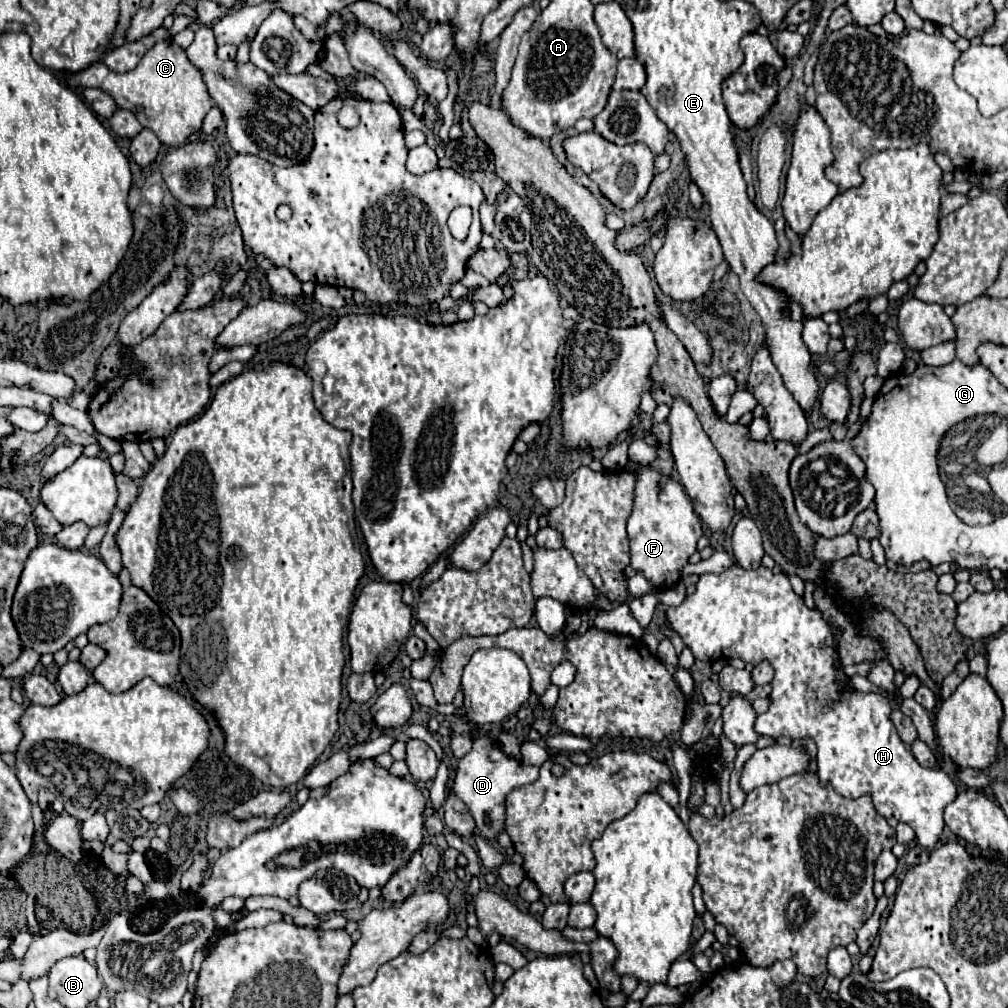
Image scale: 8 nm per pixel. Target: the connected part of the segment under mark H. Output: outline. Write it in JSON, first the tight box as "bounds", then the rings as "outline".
{"bounds":[660,566,958,850],"outline":[[[732,566],[732,568],[728,568],[728,570],[722,572],[722,574],[702,574],[700,580],[698,580],[698,584],[696,584],[696,592],[694,592],[692,596],[686,596],[686,600],[684,600],[680,606],[668,608],[668,606],[662,606],[662,604],[660,604],[660,608],[666,612],[668,622],[670,622],[672,628],[680,634],[680,638],[684,640],[684,644],[692,650],[692,654],[694,654],[696,660],[714,662],[714,660],[732,660],[732,658],[740,658],[740,660],[752,662],[752,664],[758,664],[758,662],[762,662],[762,660],[768,660],[768,662],[774,666],[774,680],[772,680],[772,694],[770,694],[772,706],[770,706],[770,710],[768,710],[766,714],[760,714],[760,716],[758,716],[758,720],[756,720],[756,732],[758,732],[758,734],[762,734],[762,736],[790,736],[792,740],[814,738],[814,740],[816,740],[816,746],[818,746],[818,756],[816,756],[818,770],[816,770],[816,772],[818,772],[818,778],[820,778],[822,784],[830,784],[830,786],[832,786],[840,796],[844,796],[844,798],[860,798],[860,796],[870,794],[870,796],[872,796],[874,810],[876,810],[880,816],[884,816],[884,818],[894,816],[898,822],[908,824],[908,826],[916,832],[916,842],[918,842],[918,846],[922,846],[922,848],[926,848],[926,850],[932,850],[932,848],[936,846],[936,842],[940,840],[940,834],[942,834],[942,830],[944,830],[944,818],[942,818],[944,808],[946,808],[950,802],[954,802],[954,800],[956,800],[956,794],[958,794],[954,780],[952,780],[944,770],[926,768],[926,766],[920,766],[920,764],[916,762],[916,758],[910,754],[910,750],[908,750],[908,748],[902,744],[902,740],[898,738],[898,732],[896,732],[894,724],[892,724],[890,718],[888,718],[890,712],[892,712],[892,706],[890,706],[890,702],[888,702],[888,698],[886,698],[884,694],[872,694],[872,692],[870,692],[870,694],[862,694],[862,692],[852,690],[850,684],[846,686],[846,690],[842,690],[842,688],[838,688],[838,686],[834,684],[836,676],[846,678],[840,670],[832,668],[832,662],[838,658],[838,652],[836,652],[836,634],[834,634],[834,630],[822,620],[820,612],[808,610],[808,608],[804,606],[804,600],[798,598],[798,596],[794,594],[794,590],[792,590],[790,580],[788,580],[786,574],[772,574],[772,570],[768,570],[768,568],[764,568],[764,566],[760,566],[758,570],[744,570],[744,568],[740,568],[740,566]]]}

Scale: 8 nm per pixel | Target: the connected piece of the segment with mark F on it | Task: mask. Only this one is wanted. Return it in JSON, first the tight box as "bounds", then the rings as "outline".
{"bounds":[626,462,704,592],"outline":[[[628,462],[626,468],[636,478],[634,510],[628,520],[630,566],[642,572],[656,586],[656,592],[662,592],[680,580],[682,566],[696,552],[696,542],[704,534],[702,522],[678,480],[664,476],[650,464]]]}

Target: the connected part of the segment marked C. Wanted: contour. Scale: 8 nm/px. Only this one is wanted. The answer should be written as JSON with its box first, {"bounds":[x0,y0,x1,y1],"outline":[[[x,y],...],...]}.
{"bounds":[70,38,214,150],"outline":[[[172,38],[154,44],[142,56],[138,66],[130,72],[118,74],[106,68],[104,64],[92,64],[92,66],[102,68],[88,68],[86,72],[72,76],[70,82],[76,86],[98,86],[104,92],[108,92],[116,100],[118,108],[134,112],[138,122],[144,128],[150,128],[158,136],[158,140],[172,150],[182,146],[192,132],[200,130],[204,116],[214,106],[212,98],[208,96],[206,84],[202,82],[200,70],[196,70],[188,62],[184,50]]]}

